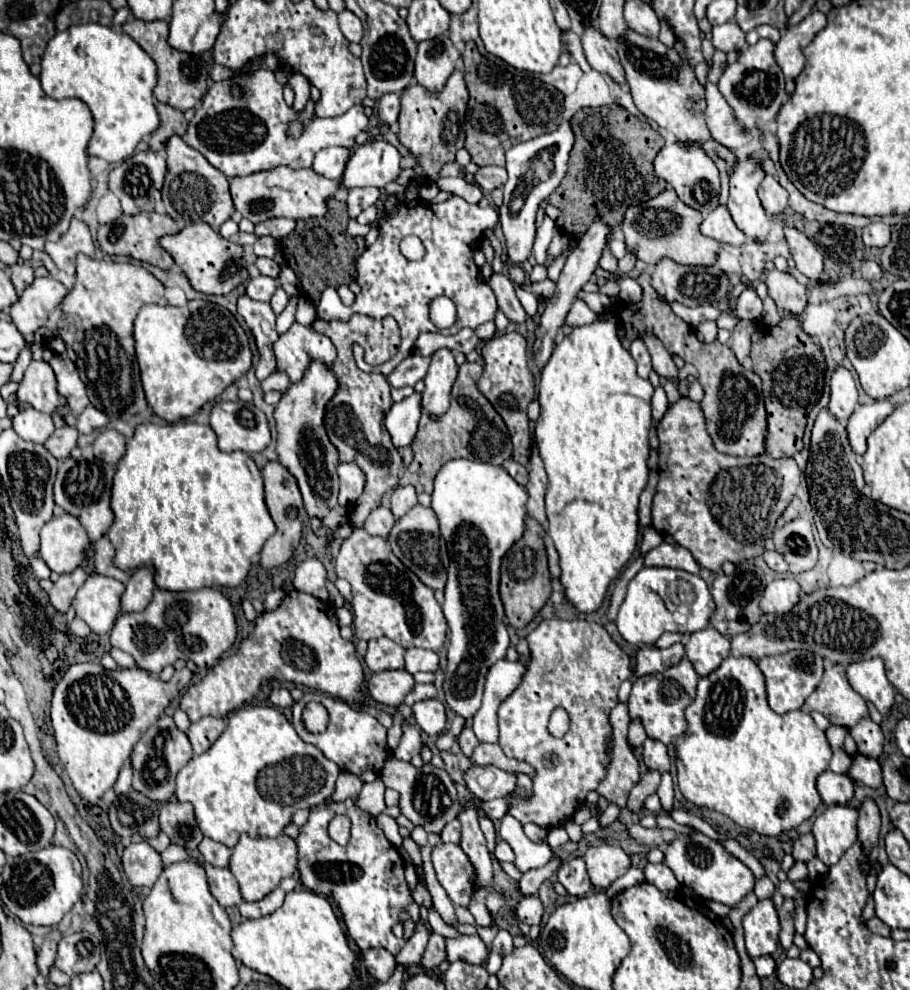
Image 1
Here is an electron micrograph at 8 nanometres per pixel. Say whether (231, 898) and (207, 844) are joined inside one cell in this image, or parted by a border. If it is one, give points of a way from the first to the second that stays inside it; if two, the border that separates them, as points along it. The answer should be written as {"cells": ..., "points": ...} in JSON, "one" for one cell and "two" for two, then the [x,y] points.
{"cells":"two","points":[[202,861],[210,863],[211,865],[213,865],[213,867],[228,868]]}

